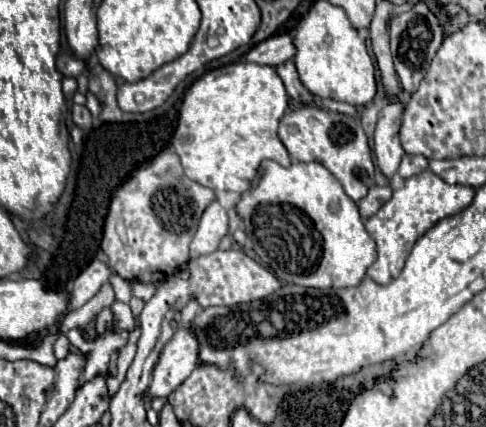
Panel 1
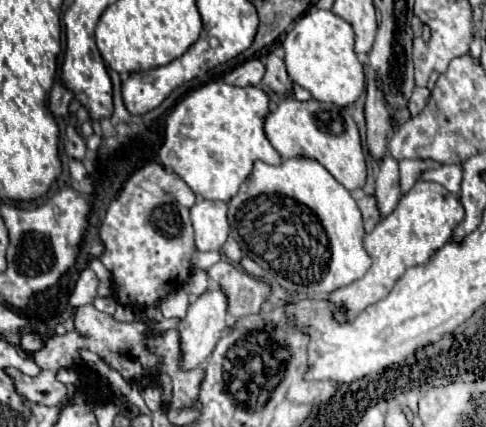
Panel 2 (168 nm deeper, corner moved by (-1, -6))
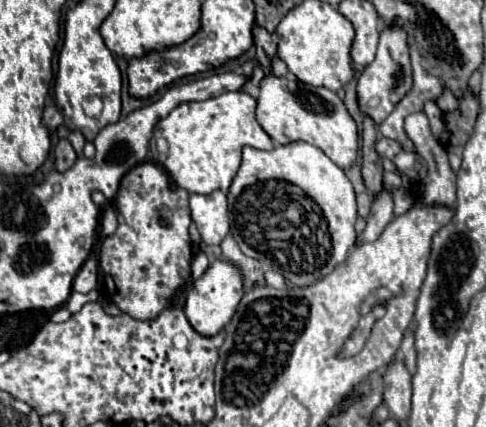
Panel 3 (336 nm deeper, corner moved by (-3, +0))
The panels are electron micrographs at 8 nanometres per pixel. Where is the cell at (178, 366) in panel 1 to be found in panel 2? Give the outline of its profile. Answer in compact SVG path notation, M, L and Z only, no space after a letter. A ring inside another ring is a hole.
M215 288L199 296L195 302L189 304L187 316L179 322L177 332L179 332L179 342L181 342L181 360L179 368L181 370L195 370L197 366L203 366L205 360L211 356L217 340L223 336L227 328L227 304L225 304L225 294Z

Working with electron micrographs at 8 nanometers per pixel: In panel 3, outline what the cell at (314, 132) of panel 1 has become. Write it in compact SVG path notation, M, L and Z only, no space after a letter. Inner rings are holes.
M265 76L259 84L259 98L257 98L257 110L255 110L257 122L261 128L271 136L275 144L287 144L287 142L309 142L317 148L321 148L337 166L349 168L357 158L357 124L349 116L343 100L329 88L315 88L307 86L305 82L299 82L295 76Z

